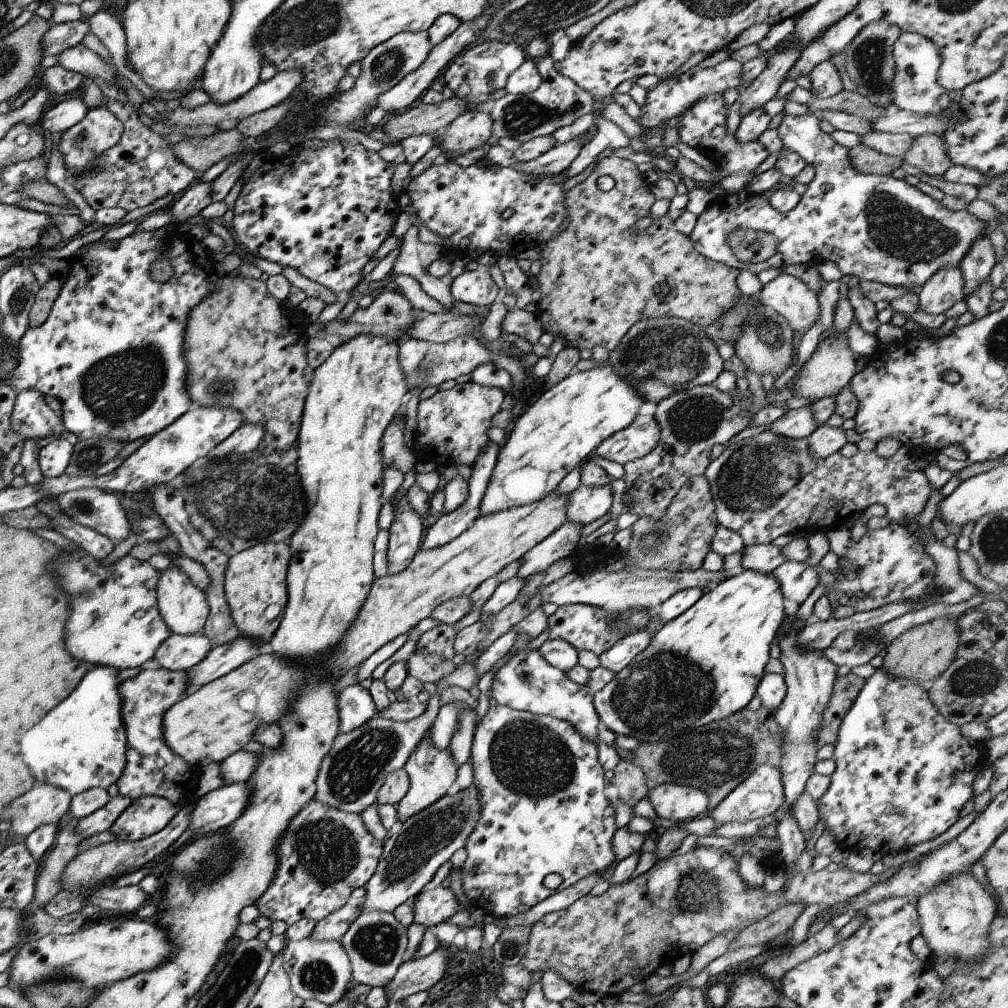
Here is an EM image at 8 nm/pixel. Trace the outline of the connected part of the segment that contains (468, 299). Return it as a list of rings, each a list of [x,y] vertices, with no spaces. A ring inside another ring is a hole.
[[[482,267],[462,271],[451,281],[450,293],[454,301],[478,307],[489,307],[501,295],[489,273]]]

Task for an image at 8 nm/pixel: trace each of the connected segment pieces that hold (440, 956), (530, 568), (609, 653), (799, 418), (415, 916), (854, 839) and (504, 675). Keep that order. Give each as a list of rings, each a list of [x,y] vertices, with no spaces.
[[[442,948],[418,959],[403,960],[391,980],[382,986],[388,1006],[393,1007],[409,994],[428,990],[441,978],[451,957],[448,949]]]
[[[566,520],[556,531],[518,559],[515,576],[522,580],[522,586],[531,574],[545,572],[545,569],[555,560],[569,556],[570,551],[580,539],[577,538],[580,528],[580,525]]]
[[[639,631],[617,639],[615,644],[612,644],[606,651],[598,654],[598,666],[610,670],[612,673],[616,673],[618,670],[621,670],[624,666],[627,666],[633,658],[635,658],[635,655],[638,652],[641,652],[647,646],[647,643],[654,632],[655,631],[646,633],[645,631]]]
[[[809,407],[785,410],[784,413],[769,423],[766,431],[788,439],[806,439],[815,430],[816,424]]]
[[[437,886],[425,892],[419,892],[412,902],[412,920],[426,928],[433,928],[441,922],[451,921],[457,911],[461,911],[459,902],[448,886]]]
[[[881,668],[874,670],[874,673],[866,679],[862,689],[858,692],[855,700],[851,703],[847,714],[843,717],[841,724],[838,726],[837,740],[833,744],[832,761],[834,762],[834,771],[830,774],[830,783],[827,790],[819,797],[816,803],[816,813],[818,819],[824,824],[824,829],[829,830],[835,839],[837,848],[841,850],[858,850],[859,848],[869,848],[875,852],[882,852],[883,855],[895,854],[899,850],[907,849],[920,842],[925,842],[933,837],[937,837],[945,832],[959,818],[961,806],[969,800],[971,793],[971,782],[973,776],[983,765],[983,750],[981,745],[971,742],[968,738],[959,733],[959,726],[951,721],[945,720],[934,707],[929,698],[927,688],[918,685],[915,680],[896,679],[889,676]]]
[[[517,633],[514,644],[508,650],[509,657],[493,672],[490,687],[493,700],[498,705],[505,705],[516,711],[527,711],[531,714],[549,715],[566,720],[577,732],[597,745],[599,719],[587,687],[575,684],[558,668],[547,664],[538,649],[530,649],[527,646],[528,642],[527,635]]]

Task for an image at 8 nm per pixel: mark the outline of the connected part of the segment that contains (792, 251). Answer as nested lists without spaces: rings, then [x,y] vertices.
[[[782,112],[783,118],[777,128],[778,136],[781,139],[782,146],[791,150],[794,150],[805,162],[806,164],[811,164],[814,170],[814,176],[809,183],[806,184],[805,191],[800,195],[799,202],[791,210],[786,213],[779,213],[774,208],[771,208],[770,204],[767,204],[767,192],[762,193],[747,193],[740,197],[724,198],[723,196],[714,196],[708,207],[701,212],[701,214],[696,218],[693,230],[688,237],[691,239],[692,245],[695,250],[705,258],[712,260],[716,263],[724,264],[725,266],[737,265],[735,258],[731,253],[731,250],[725,244],[725,236],[727,232],[731,232],[736,227],[739,228],[752,228],[753,230],[764,230],[765,232],[771,233],[776,238],[776,251],[773,256],[766,259],[765,261],[758,263],[748,263],[741,265],[743,269],[749,271],[751,274],[756,275],[757,272],[761,270],[767,270],[767,268],[777,268],[781,270],[784,266],[798,265],[798,264],[808,264],[811,266],[817,266],[821,262],[831,261],[839,266],[840,273],[842,276],[854,276],[855,281],[870,282],[875,281],[876,283],[895,285],[900,287],[905,287],[909,289],[910,292],[917,292],[922,284],[936,271],[944,266],[958,266],[960,263],[960,258],[963,258],[964,252],[967,250],[968,246],[975,240],[981,237],[987,236],[985,234],[987,224],[980,221],[974,215],[966,212],[966,209],[960,211],[950,211],[947,210],[938,200],[933,200],[929,195],[921,192],[921,190],[916,187],[907,184],[904,179],[895,179],[890,175],[868,175],[857,172],[850,163],[849,149],[846,149],[836,142],[825,132],[822,132],[817,126],[819,120],[816,114],[807,113],[799,117],[793,117],[786,115]]]

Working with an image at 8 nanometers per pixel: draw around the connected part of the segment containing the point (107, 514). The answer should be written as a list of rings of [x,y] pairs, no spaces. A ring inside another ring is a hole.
[[[83,487],[56,496],[64,515],[117,543],[129,536],[130,526],[115,493],[95,487]]]

